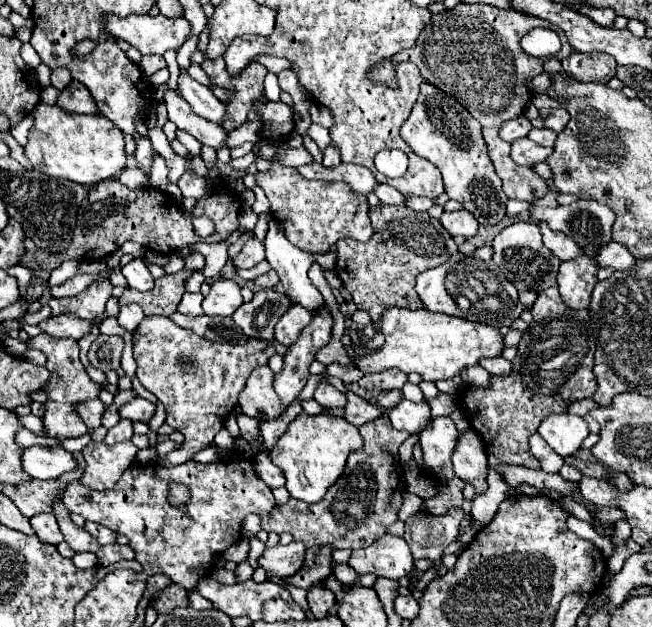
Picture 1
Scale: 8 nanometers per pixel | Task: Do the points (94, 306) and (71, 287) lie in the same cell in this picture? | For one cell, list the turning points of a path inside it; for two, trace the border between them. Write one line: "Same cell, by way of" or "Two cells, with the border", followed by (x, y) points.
Two cells, with the border (52, 298), (75, 297), (75, 295), (85, 291), (90, 284), (93, 284), (93, 281), (109, 278)

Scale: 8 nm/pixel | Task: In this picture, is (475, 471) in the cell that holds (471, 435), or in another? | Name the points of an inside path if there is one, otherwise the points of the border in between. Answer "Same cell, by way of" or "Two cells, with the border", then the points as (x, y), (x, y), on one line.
Same cell, by way of (473, 453)

